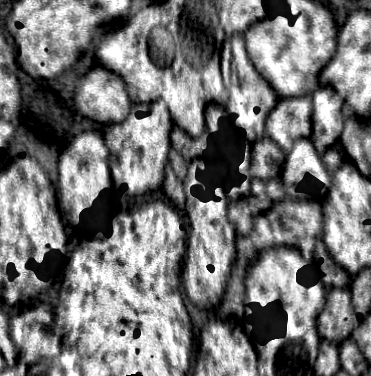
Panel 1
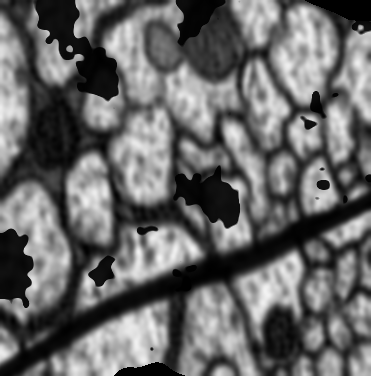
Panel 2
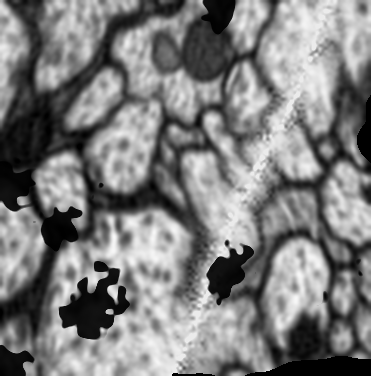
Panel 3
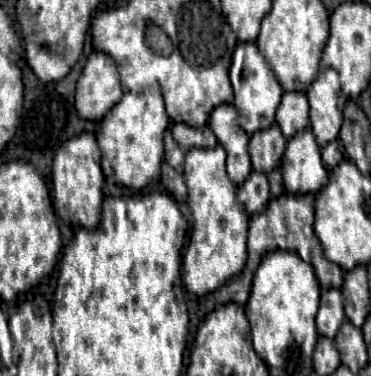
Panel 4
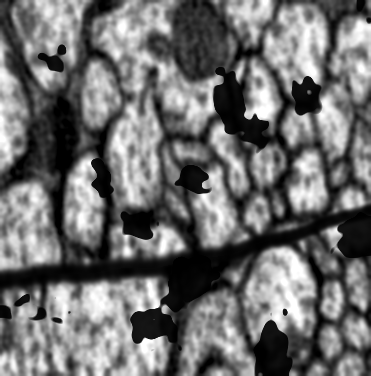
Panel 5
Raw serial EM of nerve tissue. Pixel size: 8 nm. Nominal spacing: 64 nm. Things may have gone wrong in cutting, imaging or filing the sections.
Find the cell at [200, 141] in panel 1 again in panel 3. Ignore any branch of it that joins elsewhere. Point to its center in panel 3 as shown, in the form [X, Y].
[180, 138]

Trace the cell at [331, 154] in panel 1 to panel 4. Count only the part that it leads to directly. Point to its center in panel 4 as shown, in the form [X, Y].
[333, 155]

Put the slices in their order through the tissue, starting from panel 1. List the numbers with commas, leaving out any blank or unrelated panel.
1, 2, 3, 4, 5

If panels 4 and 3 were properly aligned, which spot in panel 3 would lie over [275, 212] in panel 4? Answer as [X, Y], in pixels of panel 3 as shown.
[280, 199]

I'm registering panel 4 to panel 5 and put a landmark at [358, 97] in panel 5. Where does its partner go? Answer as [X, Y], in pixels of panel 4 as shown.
[350, 82]

